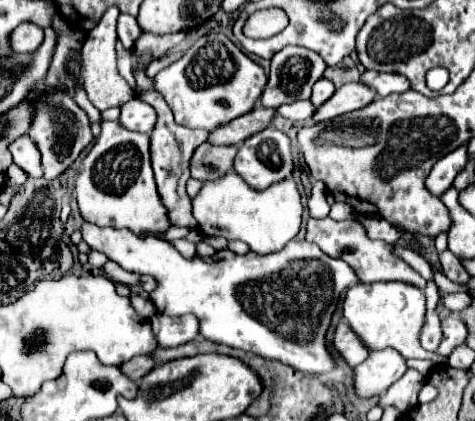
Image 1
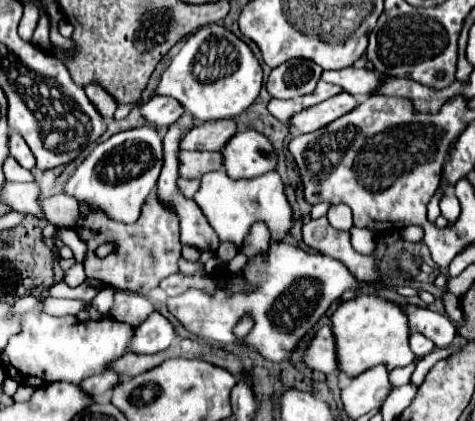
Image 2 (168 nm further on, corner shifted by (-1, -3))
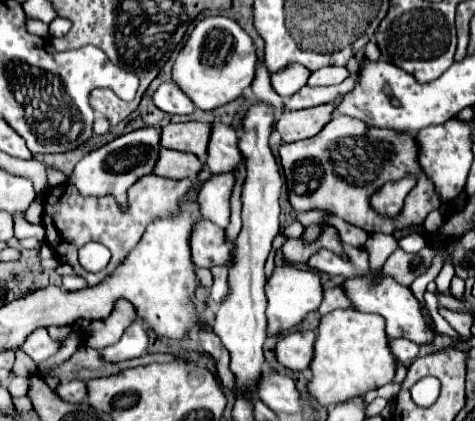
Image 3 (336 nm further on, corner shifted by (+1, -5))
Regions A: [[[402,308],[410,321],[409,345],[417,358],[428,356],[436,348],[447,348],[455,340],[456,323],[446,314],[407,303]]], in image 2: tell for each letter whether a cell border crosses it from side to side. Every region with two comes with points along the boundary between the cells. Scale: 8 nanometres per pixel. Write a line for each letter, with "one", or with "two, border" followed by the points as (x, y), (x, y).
A: two, border (412, 331), (416, 329), (422, 332), (436, 347)

